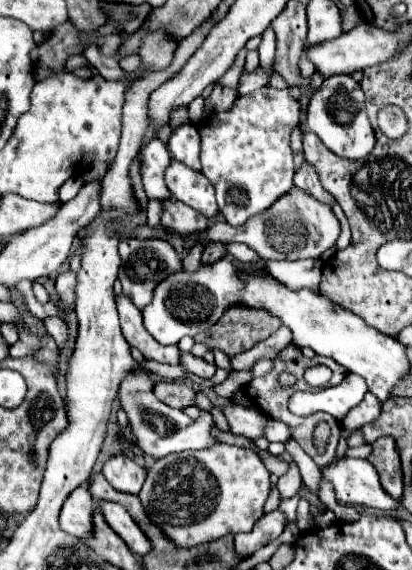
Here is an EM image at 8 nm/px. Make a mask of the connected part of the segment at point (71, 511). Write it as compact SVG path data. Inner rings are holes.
M78 486L62 506L62 512L60 512L62 530L76 538L90 538L92 536L92 512L94 512L94 500L88 488Z

